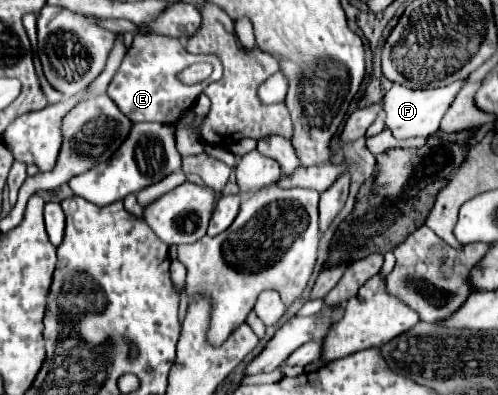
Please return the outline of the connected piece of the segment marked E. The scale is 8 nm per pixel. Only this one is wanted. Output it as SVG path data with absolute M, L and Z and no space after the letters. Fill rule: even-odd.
M144 33L144 35L136 35L132 45L128 47L118 73L114 75L112 83L108 85L108 95L110 95L110 99L116 101L120 111L134 123L136 121L156 121L156 123L172 125L172 123L178 123L178 119L184 111L194 107L194 101L206 89L206 85L218 81L220 77L222 77L222 61L218 59L218 55L214 55L214 53L194 55L194 53L188 53L184 49L182 41L176 37ZM198 61L210 61L214 65L212 75L196 85L180 83L176 73L180 73L184 67L198 63Z

